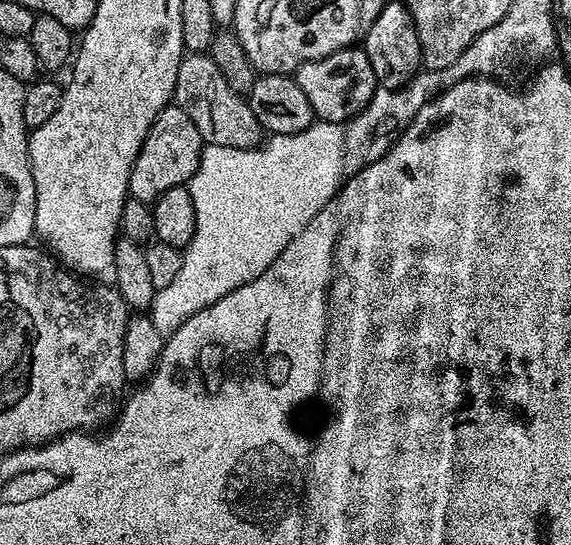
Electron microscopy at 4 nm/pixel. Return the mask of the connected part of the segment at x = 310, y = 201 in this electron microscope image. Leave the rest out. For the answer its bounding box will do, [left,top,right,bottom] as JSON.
[147,66,457,335]

